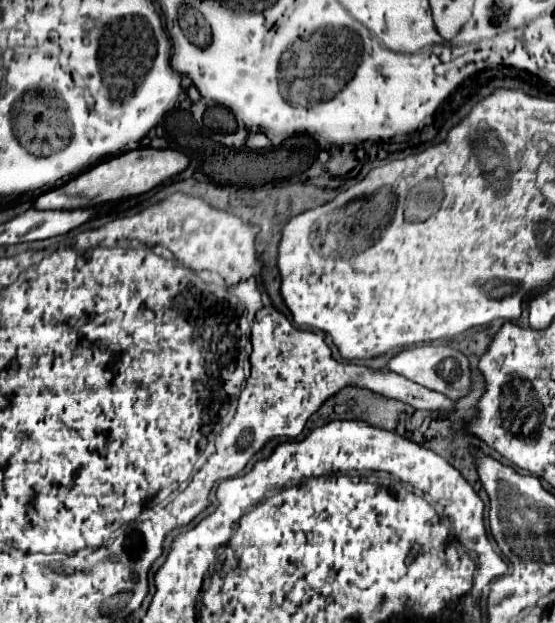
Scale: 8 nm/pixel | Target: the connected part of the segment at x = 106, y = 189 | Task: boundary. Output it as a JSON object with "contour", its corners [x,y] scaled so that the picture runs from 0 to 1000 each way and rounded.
{"contour":[[[241,239],[241,242],[223,242],[209,252],[198,252],[184,262],[177,262],[173,268],[166,268],[162,274],[151,274],[148,281],[126,287],[123,294],[90,303],[83,310],[76,310],[72,316],[65,316],[61,323],[61,335],[151,335],[151,332],[173,332],[195,323],[216,323],[227,316],[241,316],[252,310],[263,310],[270,303],[277,303],[281,297],[288,297],[292,291],[321,281],[324,274],[332,274],[339,268],[342,255],[314,239]]]}

